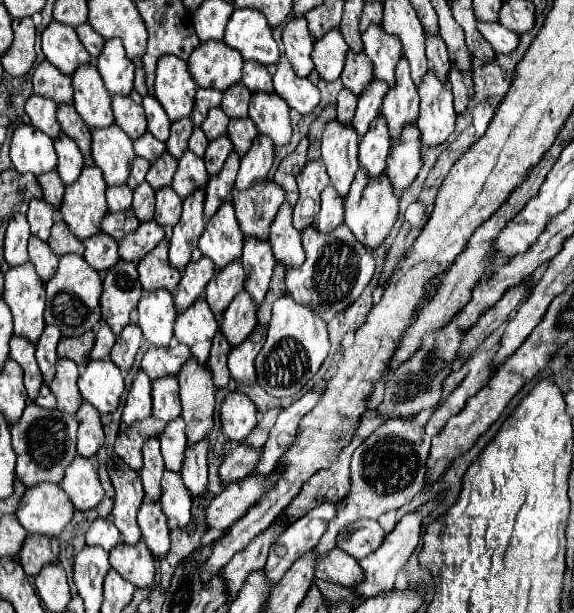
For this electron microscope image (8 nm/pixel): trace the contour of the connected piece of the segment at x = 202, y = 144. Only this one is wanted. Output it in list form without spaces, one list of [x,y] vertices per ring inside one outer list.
[[[195,128],[193,130],[193,136],[189,138],[189,150],[195,152],[197,156],[203,156],[205,154],[205,148],[207,148],[207,138],[201,132],[201,128]]]

